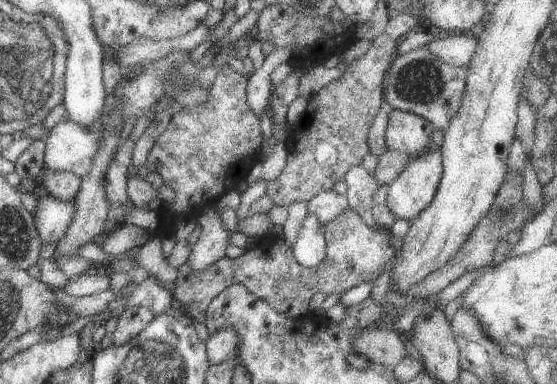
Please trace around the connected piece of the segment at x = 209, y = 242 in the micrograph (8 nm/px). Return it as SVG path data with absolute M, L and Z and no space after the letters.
M215 209L202 212L200 217L201 233L193 245L189 256L189 265L193 271L201 271L212 266L226 254L226 248L231 244L230 233L224 227L224 222Z

